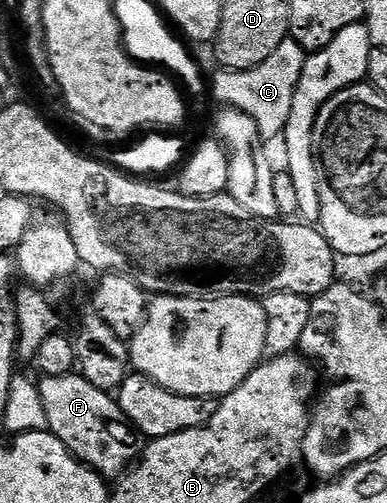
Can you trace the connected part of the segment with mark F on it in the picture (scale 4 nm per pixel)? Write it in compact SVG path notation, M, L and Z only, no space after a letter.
M78 373L61 377L43 377L38 380L41 405L45 405L47 430L67 446L67 450L80 459L104 480L120 478L140 458L140 436L123 418L118 402L108 392L89 385Z

